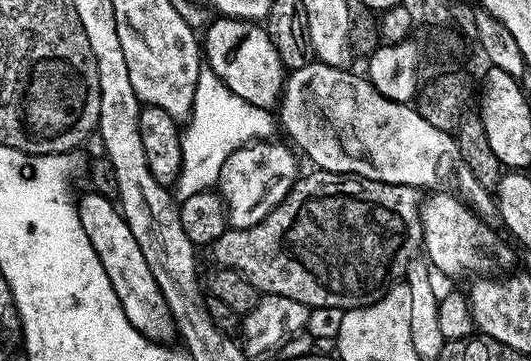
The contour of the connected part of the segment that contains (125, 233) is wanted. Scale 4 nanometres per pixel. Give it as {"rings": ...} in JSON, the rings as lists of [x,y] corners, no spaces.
{"rings":[[[87,191],[83,198],[78,198],[79,222],[89,239],[93,243],[93,251],[101,259],[101,267],[105,267],[105,275],[109,275],[109,283],[121,303],[121,311],[125,311],[125,319],[133,323],[133,327],[141,335],[151,341],[160,343],[170,342],[176,332],[175,324],[171,319],[170,309],[162,297],[161,291],[129,225],[120,213],[120,207],[112,198],[94,191]]]}

